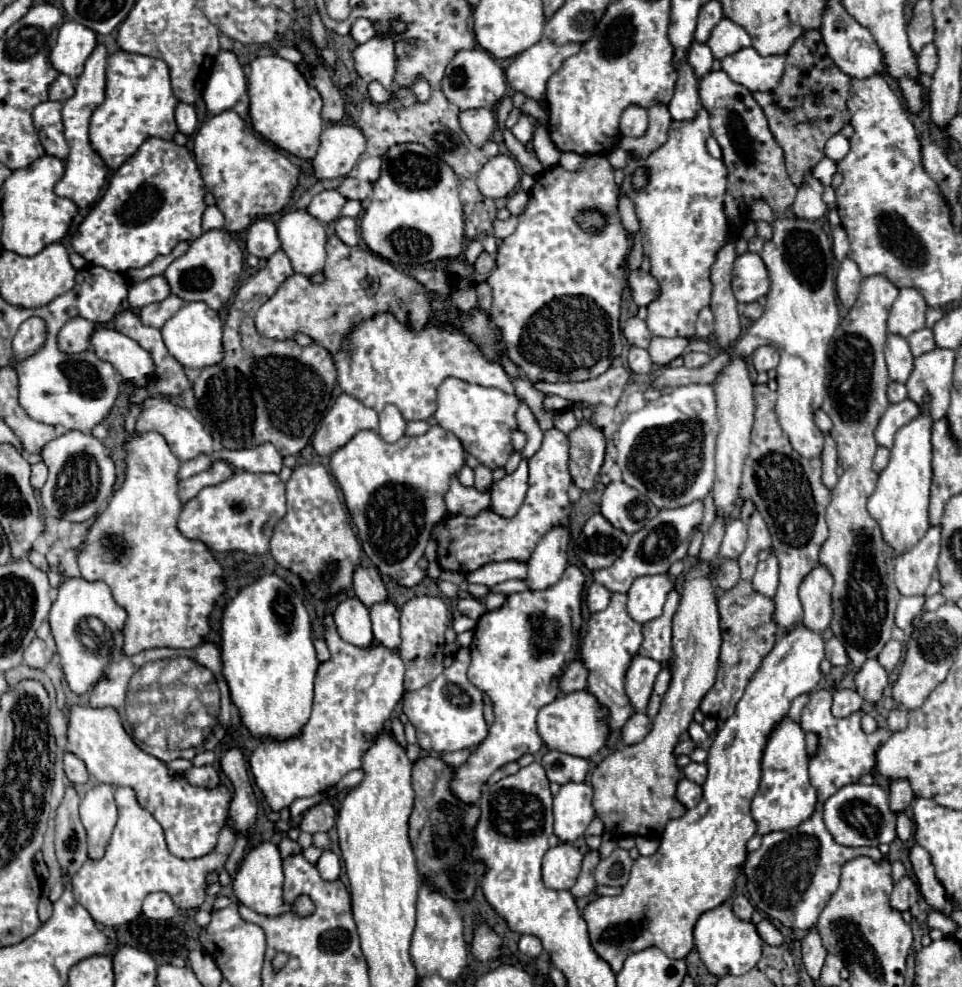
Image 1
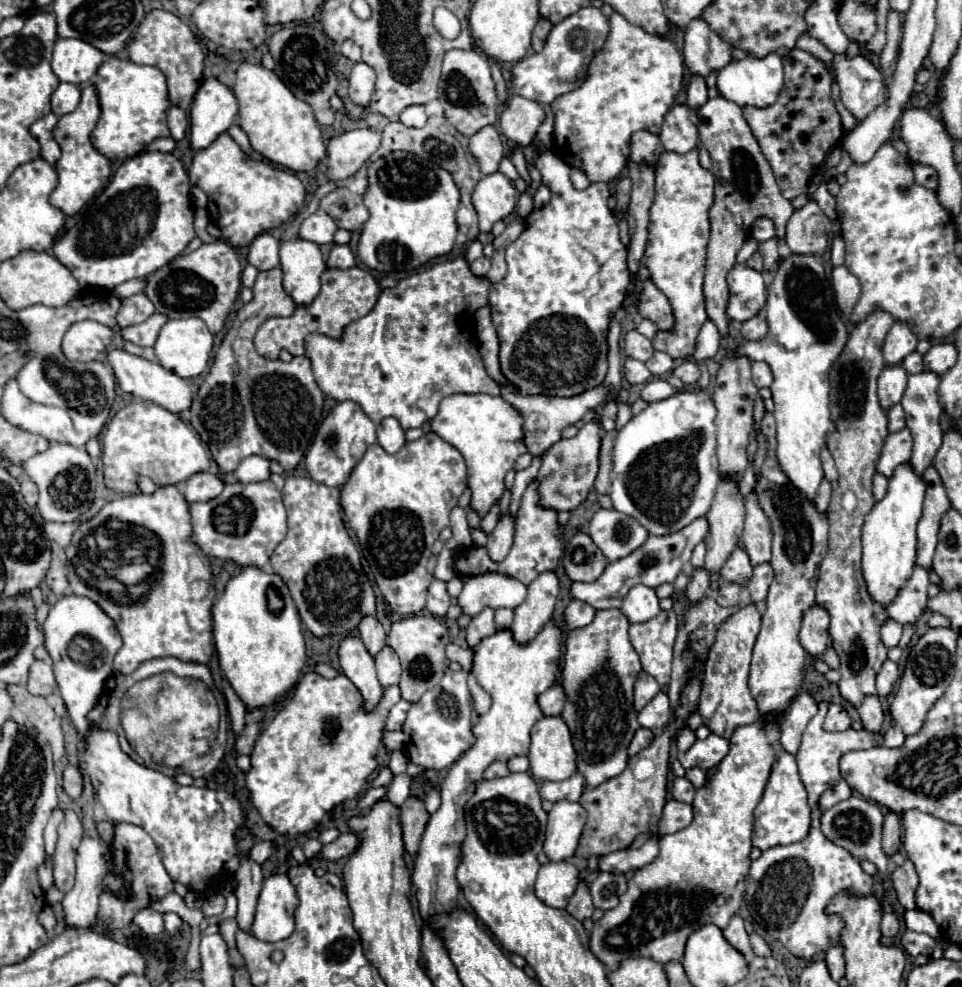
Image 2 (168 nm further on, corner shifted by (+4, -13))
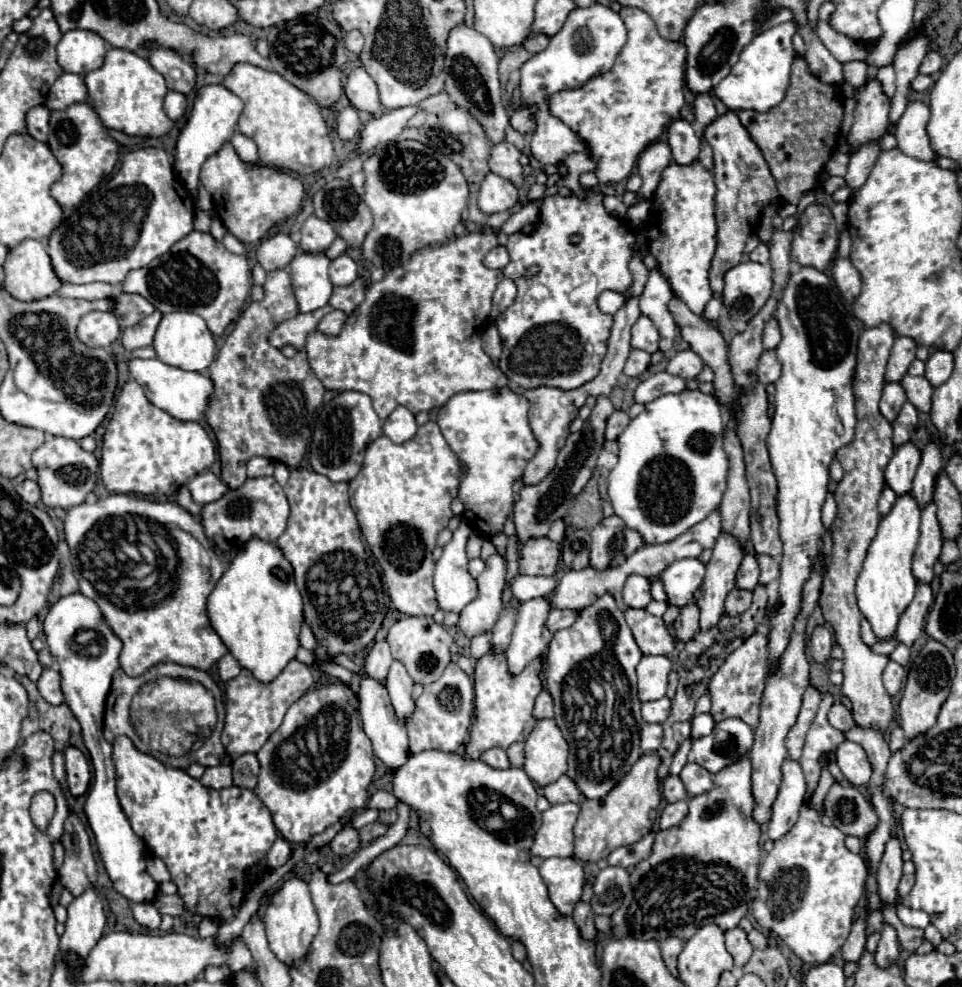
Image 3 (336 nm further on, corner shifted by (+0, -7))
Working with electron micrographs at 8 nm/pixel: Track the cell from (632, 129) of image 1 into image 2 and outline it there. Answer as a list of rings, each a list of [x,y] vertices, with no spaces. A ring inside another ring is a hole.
[[[635,132],[631,136],[631,160],[635,164],[647,164],[647,166],[655,166],[655,162],[659,160],[661,154],[661,142],[659,136],[651,134],[651,132]]]

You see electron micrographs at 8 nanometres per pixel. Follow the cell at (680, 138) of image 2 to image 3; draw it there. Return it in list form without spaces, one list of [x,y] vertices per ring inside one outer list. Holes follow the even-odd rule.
[[[677,118],[667,126],[667,142],[677,164],[689,164],[697,160],[701,138],[695,134],[691,122]]]

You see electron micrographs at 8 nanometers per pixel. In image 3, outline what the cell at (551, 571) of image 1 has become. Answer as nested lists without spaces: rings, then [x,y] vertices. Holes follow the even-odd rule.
[[[547,596],[527,600],[519,606],[513,638],[507,648],[509,672],[521,672],[525,664],[547,652],[547,646],[553,638],[553,634],[545,628],[549,612],[551,604]]]

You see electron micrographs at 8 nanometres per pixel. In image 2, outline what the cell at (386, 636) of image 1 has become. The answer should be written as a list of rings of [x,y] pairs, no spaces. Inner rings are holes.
[[[385,646],[377,658],[375,658],[375,668],[377,668],[377,676],[383,688],[389,686],[397,686],[399,678],[401,678],[401,664],[399,658],[395,654],[395,650],[391,646]]]

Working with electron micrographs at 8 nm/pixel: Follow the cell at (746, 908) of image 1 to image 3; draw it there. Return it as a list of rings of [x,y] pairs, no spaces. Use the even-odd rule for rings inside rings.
[[[733,928],[725,932],[725,946],[735,960],[735,968],[743,968],[753,954],[753,946],[747,940],[747,932],[743,928]]]

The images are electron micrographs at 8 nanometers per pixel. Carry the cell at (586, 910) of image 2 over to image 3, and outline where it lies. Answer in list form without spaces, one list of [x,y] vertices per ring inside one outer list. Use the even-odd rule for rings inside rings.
[[[579,900],[577,906],[575,906],[575,910],[573,910],[573,920],[575,920],[575,924],[577,924],[579,930],[581,930],[581,934],[583,934],[587,940],[593,940],[593,936],[597,934],[595,924],[593,924],[593,916],[595,916],[595,914],[593,914],[593,910],[591,910],[591,904]]]

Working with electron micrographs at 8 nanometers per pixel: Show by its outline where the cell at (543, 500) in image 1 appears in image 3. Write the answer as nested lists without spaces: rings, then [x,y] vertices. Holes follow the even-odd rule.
[[[547,536],[529,538],[521,546],[519,556],[519,574],[529,576],[553,576],[557,570],[557,562],[561,556],[561,548],[557,542]]]

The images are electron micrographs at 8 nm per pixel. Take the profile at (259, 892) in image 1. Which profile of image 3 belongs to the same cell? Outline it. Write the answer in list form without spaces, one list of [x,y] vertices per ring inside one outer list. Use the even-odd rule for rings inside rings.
[[[295,876],[285,880],[283,886],[275,890],[263,920],[265,920],[265,930],[267,930],[267,940],[269,940],[271,952],[285,964],[291,964],[293,960],[301,958],[307,952],[307,948],[319,928],[319,920],[317,920],[307,884]]]

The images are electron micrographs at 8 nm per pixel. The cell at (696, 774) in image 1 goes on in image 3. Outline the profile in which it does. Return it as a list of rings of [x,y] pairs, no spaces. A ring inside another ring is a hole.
[[[667,776],[663,782],[663,796],[667,802],[677,802],[677,800],[687,800],[687,788],[681,782],[679,776]]]

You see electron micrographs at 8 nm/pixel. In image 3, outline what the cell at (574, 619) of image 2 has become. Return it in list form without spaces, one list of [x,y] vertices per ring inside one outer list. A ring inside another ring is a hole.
[[[551,610],[549,618],[547,618],[547,628],[551,632],[557,632],[557,630],[563,630],[563,628],[569,628],[577,622],[579,618],[579,610]]]

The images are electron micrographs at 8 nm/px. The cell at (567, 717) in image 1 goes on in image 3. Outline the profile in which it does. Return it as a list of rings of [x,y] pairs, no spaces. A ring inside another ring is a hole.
[[[553,718],[539,720],[525,742],[525,772],[539,786],[559,780],[567,772],[569,746]]]

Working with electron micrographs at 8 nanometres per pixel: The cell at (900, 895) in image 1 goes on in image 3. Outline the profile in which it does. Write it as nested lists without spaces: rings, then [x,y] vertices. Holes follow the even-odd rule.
[[[885,924],[885,926],[883,926],[883,932],[881,932],[881,940],[879,940],[877,952],[875,952],[875,962],[877,962],[881,968],[887,968],[889,964],[897,962],[897,956],[899,956],[897,930],[895,930],[891,924]]]

